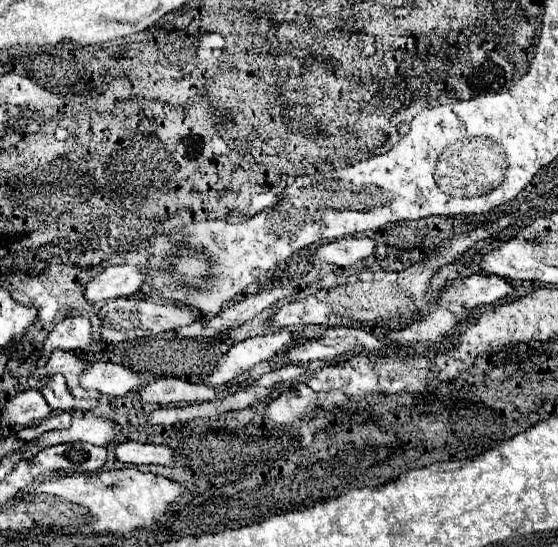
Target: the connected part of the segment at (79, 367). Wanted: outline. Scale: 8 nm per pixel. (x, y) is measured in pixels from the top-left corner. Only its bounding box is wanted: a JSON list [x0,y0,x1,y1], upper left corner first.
[44,349,96,397]

